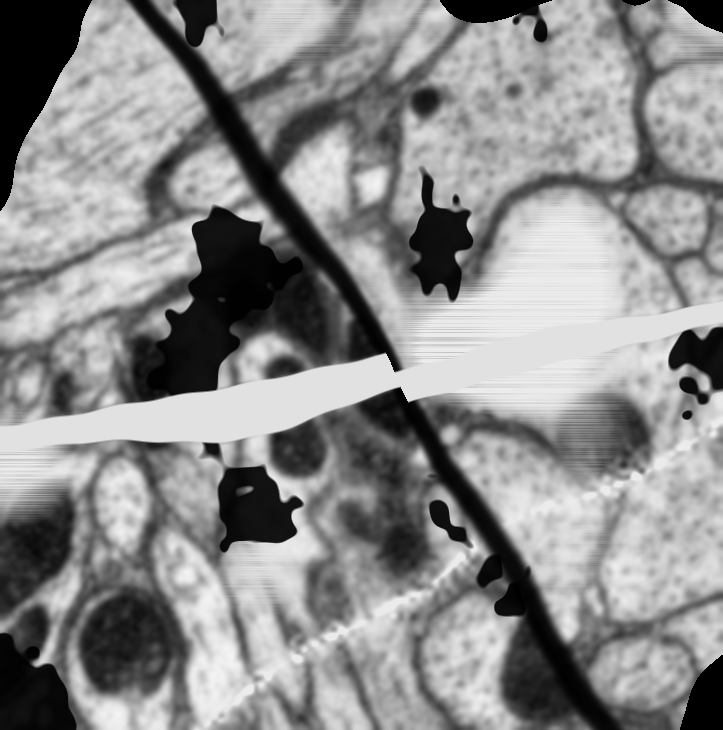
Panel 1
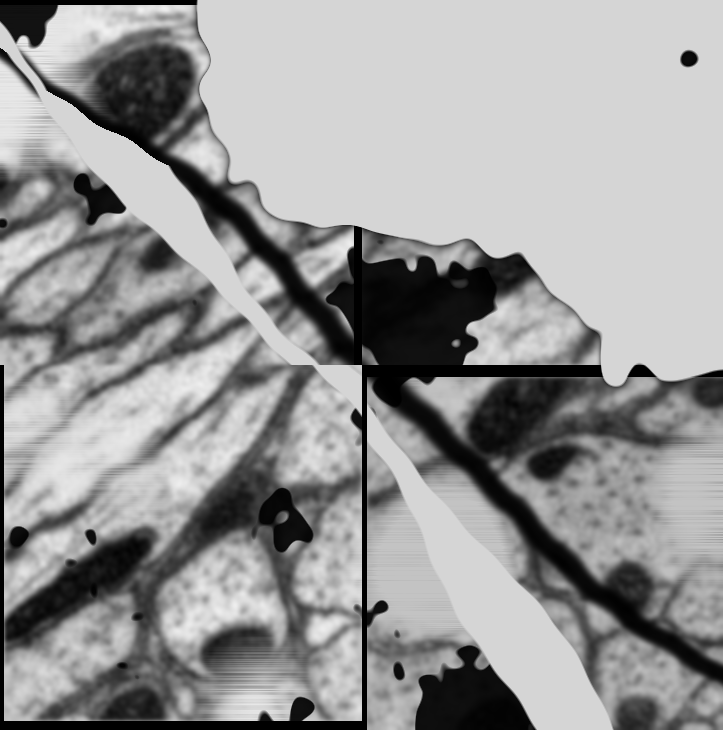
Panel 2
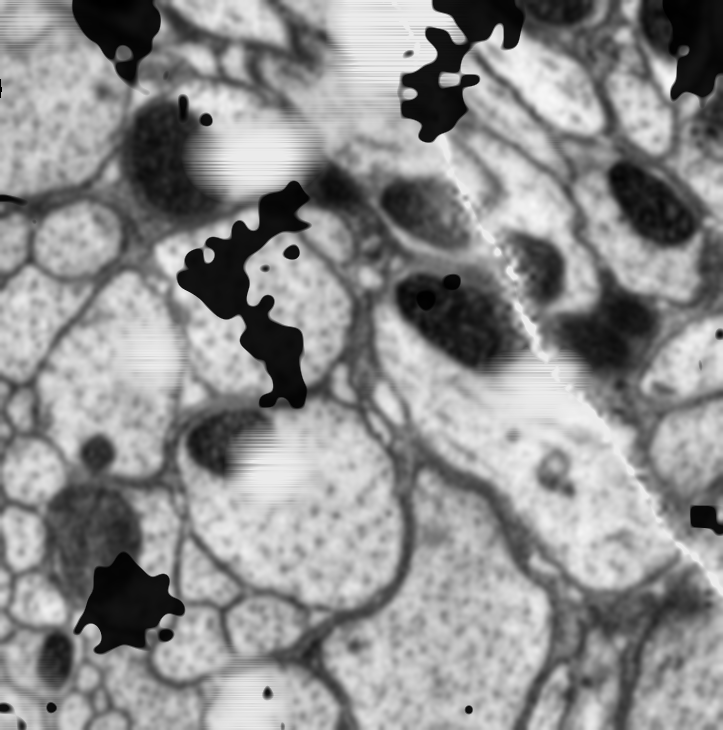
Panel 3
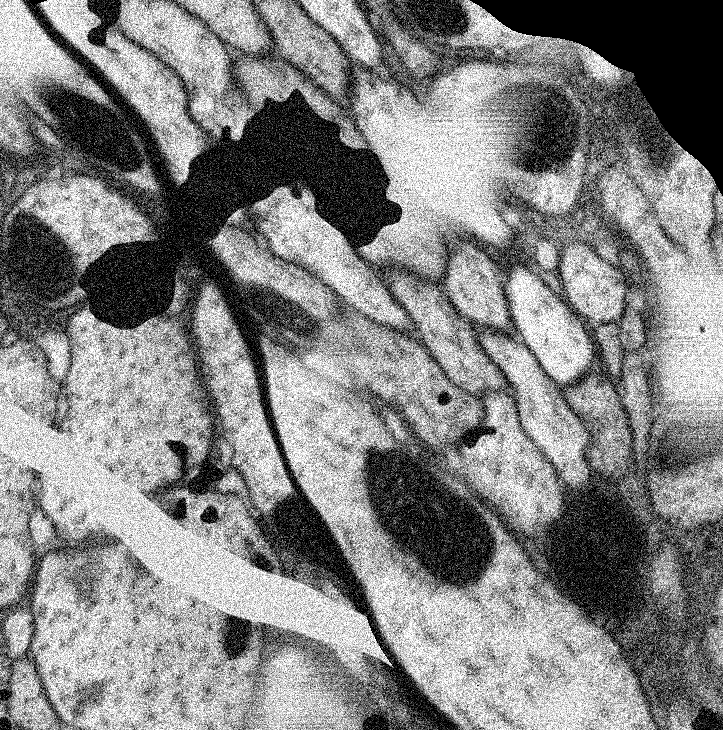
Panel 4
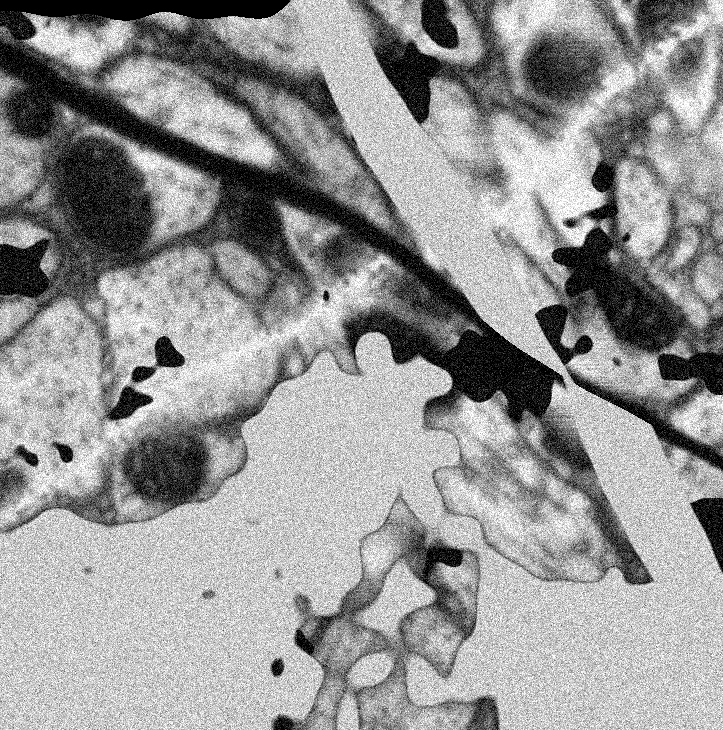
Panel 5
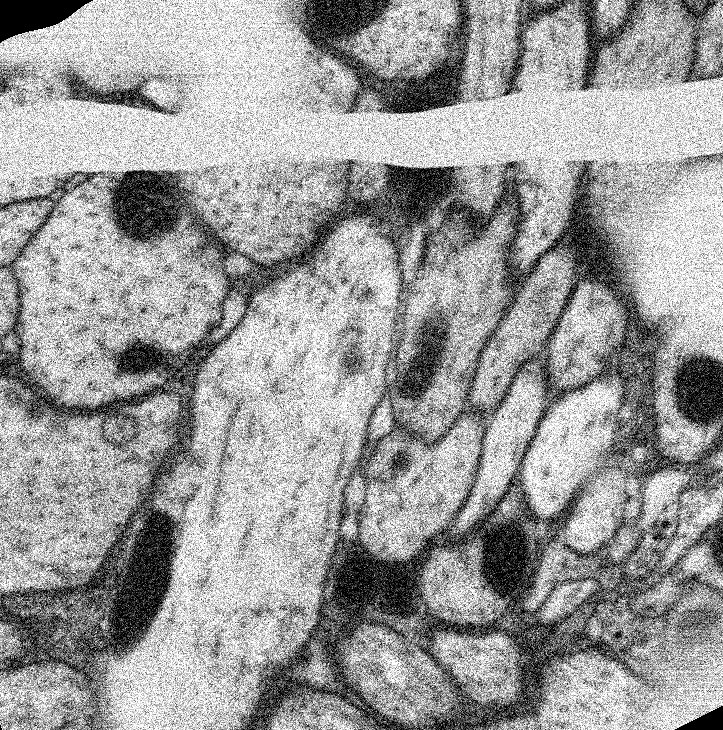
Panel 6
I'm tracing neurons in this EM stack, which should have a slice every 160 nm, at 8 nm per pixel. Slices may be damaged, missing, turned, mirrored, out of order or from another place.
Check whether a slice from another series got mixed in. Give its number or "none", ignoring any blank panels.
none

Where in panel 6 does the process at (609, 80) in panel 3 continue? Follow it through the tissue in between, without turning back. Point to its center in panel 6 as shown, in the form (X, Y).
(590, 523)

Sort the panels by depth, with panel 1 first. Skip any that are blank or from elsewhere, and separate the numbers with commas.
1, 3, 5, 6, 4, 2

